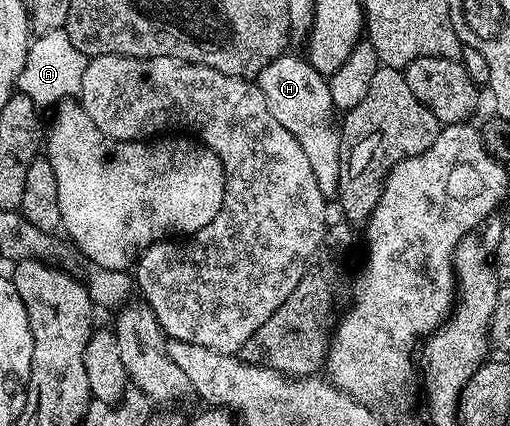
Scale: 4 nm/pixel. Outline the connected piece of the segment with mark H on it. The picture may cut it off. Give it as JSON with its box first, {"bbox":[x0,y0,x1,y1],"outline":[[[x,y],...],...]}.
{"bbox":[257,52,343,200],"outline":[[[284,52],[274,58],[257,75],[257,85],[265,96],[265,104],[269,104],[269,112],[273,112],[273,117],[288,132],[293,132],[297,144],[301,144],[309,165],[313,168],[313,176],[317,176],[317,188],[321,188],[324,198],[331,200],[339,193],[343,144],[333,96],[329,96],[329,81],[324,74],[307,63],[306,57],[299,55],[298,58],[291,53]]]}

